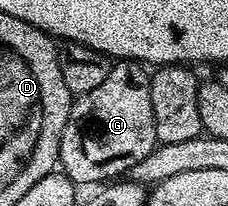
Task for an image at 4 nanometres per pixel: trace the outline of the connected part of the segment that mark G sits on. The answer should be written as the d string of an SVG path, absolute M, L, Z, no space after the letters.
M115 61L109 69L109 77L105 77L97 89L89 89L89 93L78 96L72 102L59 142L58 162L62 174L69 176L72 183L99 185L126 176L131 167L141 161L141 157L156 147L150 84L151 76L144 64Z

